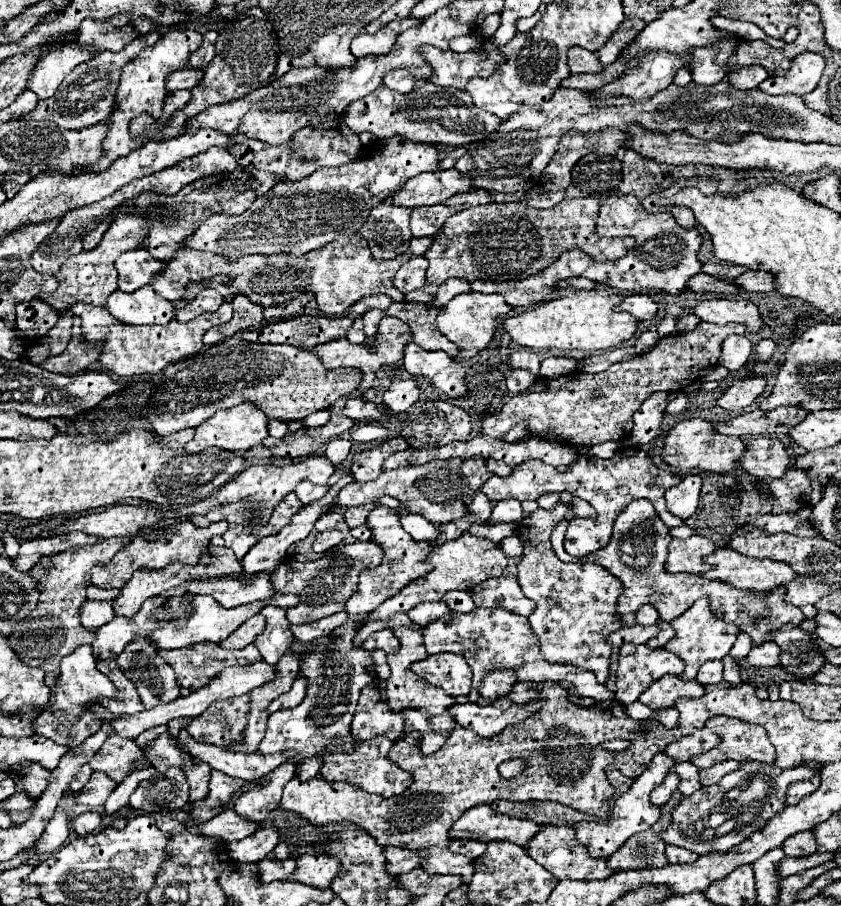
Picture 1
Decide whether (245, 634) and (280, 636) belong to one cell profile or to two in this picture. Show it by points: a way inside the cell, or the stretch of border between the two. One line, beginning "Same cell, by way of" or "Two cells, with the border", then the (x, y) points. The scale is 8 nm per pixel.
Two cells, with the border (253, 644), (253, 642), (256, 640), (256, 637), (258, 637), (258, 635), (261, 635), (264, 632), (264, 629), (267, 625), (266, 618), (260, 612)

